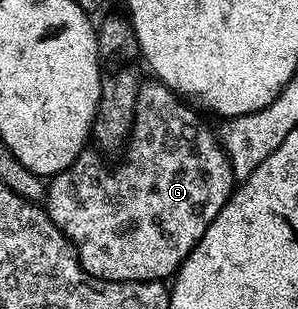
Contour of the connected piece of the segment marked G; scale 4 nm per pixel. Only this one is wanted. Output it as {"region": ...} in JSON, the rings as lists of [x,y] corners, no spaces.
{"region":[[[144,80],[139,86],[135,122],[122,154],[123,162],[116,169],[110,169],[98,152],[84,151],[69,168],[54,174],[45,189],[47,217],[70,239],[79,266],[102,281],[163,281],[170,278],[190,255],[201,235],[205,235],[209,223],[217,219],[217,211],[225,207],[237,185],[216,130],[214,133],[198,117],[200,114],[166,85],[150,80]]]}

